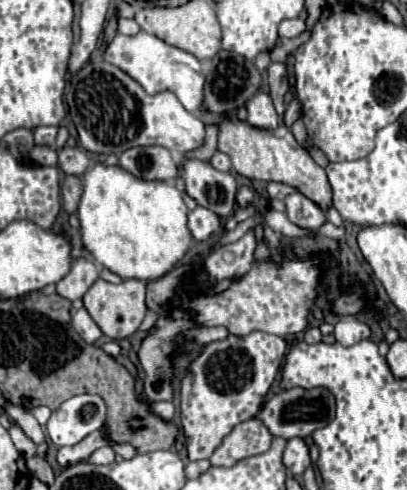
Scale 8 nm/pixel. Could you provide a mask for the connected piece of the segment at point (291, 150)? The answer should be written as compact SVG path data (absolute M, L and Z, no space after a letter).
M225 117L219 123L219 151L227 153L233 161L233 169L247 177L247 179L261 179L265 183L269 181L281 181L299 193L303 193L307 199L311 199L315 205L319 205L325 213L333 205L333 191L327 181L325 169L319 167L307 149L303 149L293 133L285 127L279 125L275 131L271 129L257 129L251 127L245 121L239 121L237 117Z

